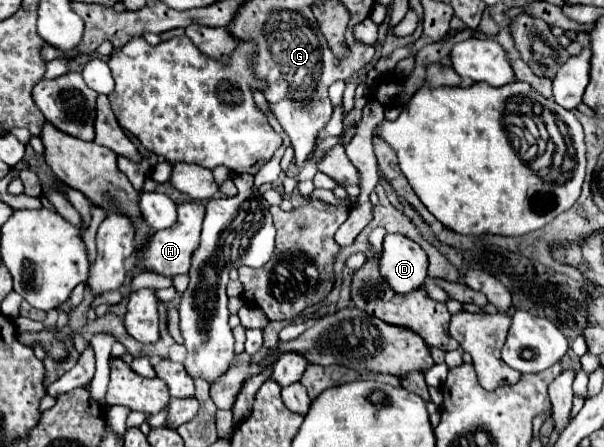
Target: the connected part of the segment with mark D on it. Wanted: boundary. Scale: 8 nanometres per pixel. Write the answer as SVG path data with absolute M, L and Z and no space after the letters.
M387 234L379 272L395 294L407 294L423 286L427 278L427 254L407 236Z

